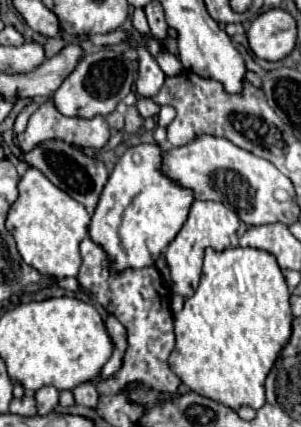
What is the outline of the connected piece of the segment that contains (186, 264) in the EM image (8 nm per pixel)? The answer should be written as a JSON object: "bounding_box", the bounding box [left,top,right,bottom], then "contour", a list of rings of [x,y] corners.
{"bounding_box":[166,201,240,297],"contour":[[[194,201],[192,203],[186,223],[182,225],[178,235],[170,241],[170,245],[166,249],[166,261],[168,261],[174,293],[178,293],[182,297],[190,297],[194,293],[194,289],[198,287],[200,275],[202,275],[204,249],[214,247],[216,251],[222,251],[222,249],[230,247],[230,237],[236,233],[238,225],[240,225],[238,215],[230,209],[226,209],[222,203],[216,203],[216,201]]]}

